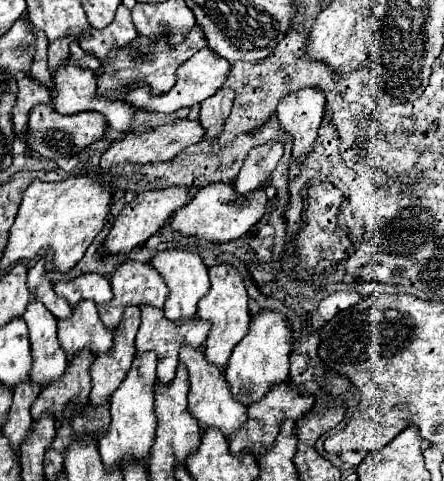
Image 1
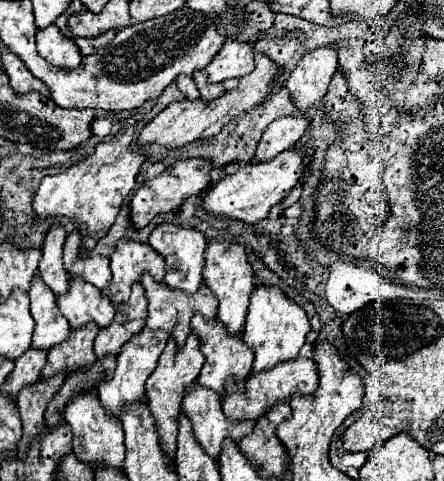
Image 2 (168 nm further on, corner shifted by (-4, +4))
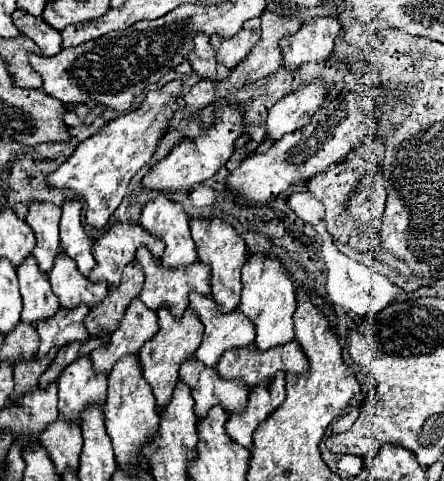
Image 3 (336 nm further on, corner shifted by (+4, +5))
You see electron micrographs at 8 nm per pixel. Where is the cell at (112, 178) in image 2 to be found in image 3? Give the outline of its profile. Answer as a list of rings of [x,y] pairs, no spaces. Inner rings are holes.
[[[180,79],[166,83],[158,91],[150,91],[138,109],[128,111],[128,113],[108,121],[102,127],[102,131],[98,131],[96,135],[78,143],[78,147],[74,149],[70,159],[60,169],[56,169],[52,175],[48,175],[50,185],[66,187],[84,201],[88,225],[102,229],[108,223],[110,215],[118,209],[118,205],[122,203],[122,199],[126,195],[126,187],[128,187],[130,179],[154,155],[158,141],[162,139],[164,129],[178,107],[176,99],[180,93],[182,93]]]

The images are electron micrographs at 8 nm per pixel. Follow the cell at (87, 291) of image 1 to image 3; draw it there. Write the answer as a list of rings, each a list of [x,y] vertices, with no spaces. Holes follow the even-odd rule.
[[[72,199],[62,205],[62,221],[60,221],[60,247],[62,251],[72,257],[78,265],[78,271],[82,275],[88,275],[94,267],[94,255],[92,255],[92,239],[82,227],[80,221],[82,213],[82,201]]]

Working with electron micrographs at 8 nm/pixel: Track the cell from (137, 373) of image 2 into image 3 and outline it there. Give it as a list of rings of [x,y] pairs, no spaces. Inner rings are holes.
[[[138,297],[132,299],[128,309],[124,311],[120,327],[110,335],[110,343],[92,351],[90,359],[94,363],[94,369],[108,373],[114,367],[116,359],[120,359],[126,353],[138,353],[140,347],[148,339],[152,339],[152,335],[156,335],[156,331],[158,331],[156,311],[140,303]]]

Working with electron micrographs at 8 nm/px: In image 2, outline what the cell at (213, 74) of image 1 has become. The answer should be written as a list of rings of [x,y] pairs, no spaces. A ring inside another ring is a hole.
[[[228,38],[220,52],[204,68],[210,82],[222,82],[228,78],[242,78],[252,72],[254,52],[250,44],[240,44],[238,40]]]

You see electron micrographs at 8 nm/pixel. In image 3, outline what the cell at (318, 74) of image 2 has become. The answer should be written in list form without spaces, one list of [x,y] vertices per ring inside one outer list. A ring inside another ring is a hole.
[[[336,15],[316,17],[304,23],[294,35],[286,35],[280,41],[284,67],[296,69],[302,63],[328,59],[332,55],[338,31],[340,31],[340,21]]]

